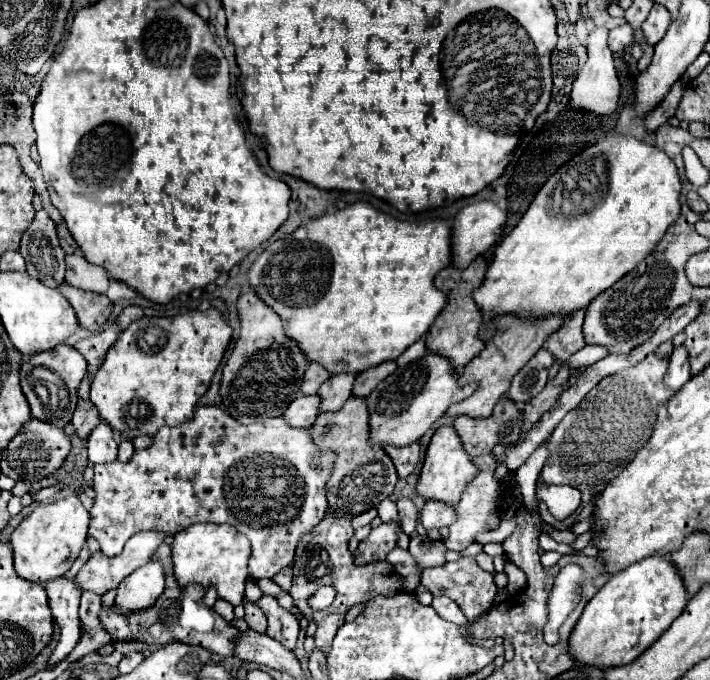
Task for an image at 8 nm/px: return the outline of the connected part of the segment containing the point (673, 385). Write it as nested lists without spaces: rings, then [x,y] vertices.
[[[676,347],[670,355],[670,365],[668,365],[668,373],[664,377],[664,385],[668,389],[672,389],[672,393],[678,393],[686,381],[690,379],[690,369],[688,369],[688,355],[684,353],[684,347]]]

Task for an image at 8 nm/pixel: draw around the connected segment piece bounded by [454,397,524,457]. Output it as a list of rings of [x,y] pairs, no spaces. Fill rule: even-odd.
[[[508,397],[500,399],[492,415],[486,419],[460,415],[454,421],[454,427],[464,443],[464,449],[472,457],[490,453],[492,447],[498,443],[514,443],[520,435],[522,425],[524,425],[522,409]]]

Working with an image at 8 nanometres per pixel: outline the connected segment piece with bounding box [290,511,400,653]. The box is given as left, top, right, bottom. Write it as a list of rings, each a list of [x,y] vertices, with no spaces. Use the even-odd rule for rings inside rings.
[[[326,511],[324,519],[308,533],[300,537],[300,543],[296,547],[294,557],[294,583],[290,589],[290,595],[296,603],[296,607],[304,613],[306,619],[314,619],[318,623],[316,631],[316,647],[324,653],[332,647],[332,639],[336,631],[344,625],[344,615],[352,605],[364,603],[376,595],[394,595],[400,591],[398,575],[394,567],[390,567],[386,561],[374,561],[368,565],[356,565],[354,555],[348,551],[348,541],[354,535],[354,529],[350,525],[352,515],[334,515],[332,511]],[[330,585],[336,589],[336,599],[330,607],[322,611],[314,611],[308,605],[308,599],[316,593],[316,589]]]

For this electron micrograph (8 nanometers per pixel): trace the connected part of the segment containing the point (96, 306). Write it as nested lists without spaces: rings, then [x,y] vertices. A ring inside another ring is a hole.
[[[64,283],[60,287],[60,293],[70,301],[70,305],[76,311],[78,323],[84,329],[98,331],[108,321],[108,317],[112,313],[112,303],[110,303],[110,299],[106,295],[88,293],[88,291],[76,289],[76,287],[68,285],[68,283]]]

